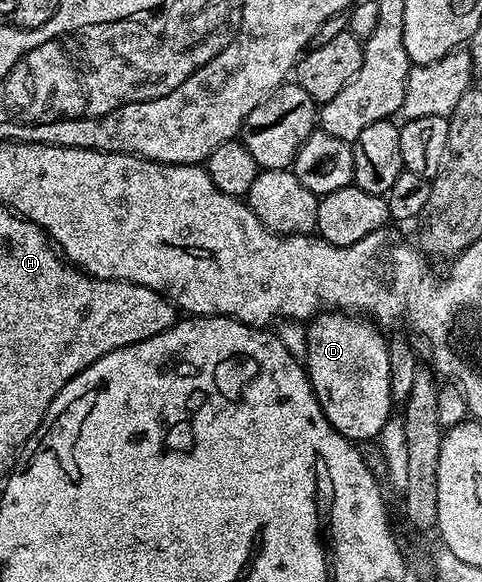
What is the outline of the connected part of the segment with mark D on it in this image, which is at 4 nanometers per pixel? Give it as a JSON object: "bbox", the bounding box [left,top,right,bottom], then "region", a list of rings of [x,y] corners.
{"bbox":[303,311,394,441],"region":[[[326,311],[307,327],[307,353],[303,366],[309,372],[315,397],[327,421],[354,441],[373,441],[394,414],[391,397],[389,344],[372,318],[357,313]]]}

